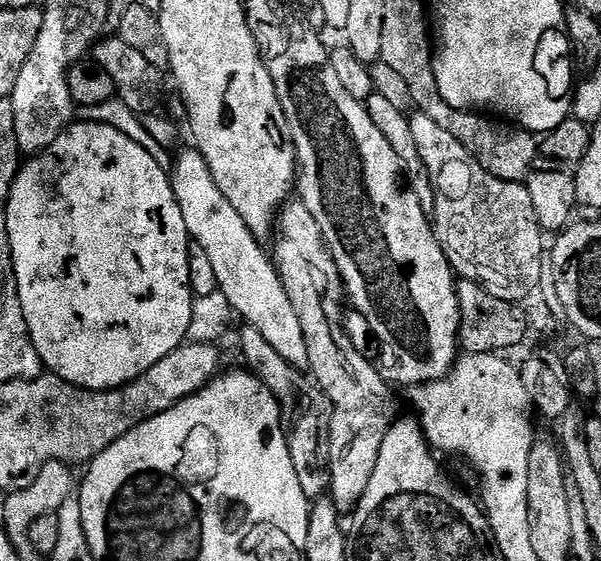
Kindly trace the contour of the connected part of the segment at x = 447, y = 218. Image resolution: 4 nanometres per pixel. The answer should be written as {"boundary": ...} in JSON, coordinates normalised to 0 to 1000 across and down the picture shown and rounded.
{"boundary":[[[691,198],[682,207],[682,223],[686,246],[699,266],[699,282],[722,328],[722,421],[732,431],[749,476],[767,497],[790,499],[825,531],[854,542],[879,533],[882,519],[887,522],[899,503],[905,415],[895,401],[892,374],[885,374],[885,346],[879,346],[874,326],[854,328],[812,310],[812,303],[805,303],[805,296],[799,296],[799,289],[792,289],[792,282],[785,282],[785,275],[779,275],[779,267],[772,267],[772,260],[765,260],[765,253],[759,253],[752,239],[745,239],[745,232],[737,232],[727,217],[719,217],[712,203]]]}

